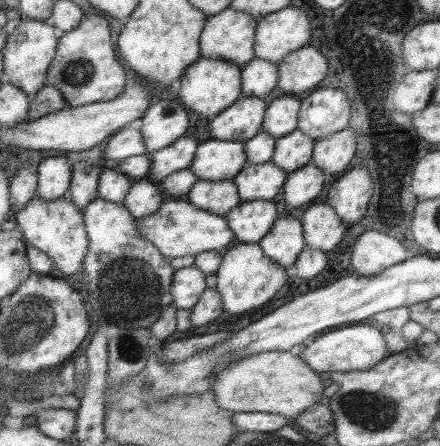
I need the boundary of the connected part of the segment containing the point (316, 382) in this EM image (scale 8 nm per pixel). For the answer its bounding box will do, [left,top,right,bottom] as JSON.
[212,352,329,420]

